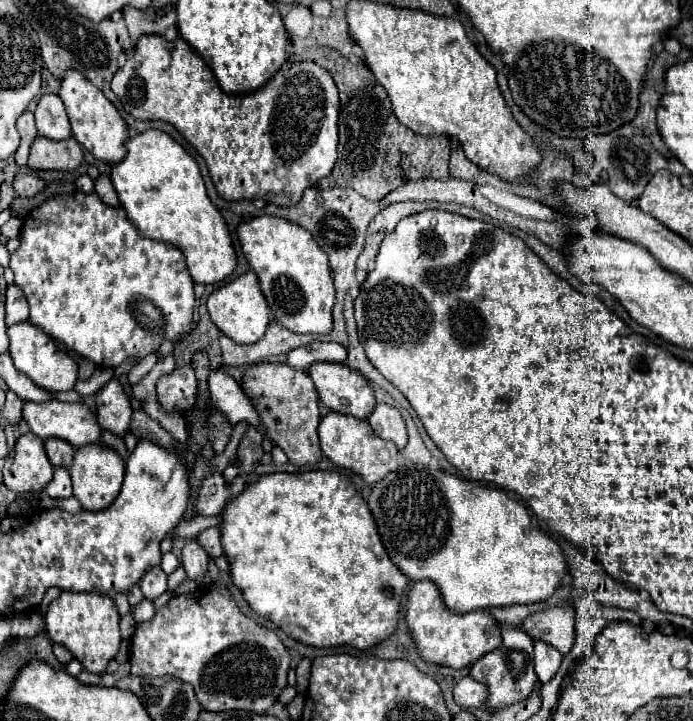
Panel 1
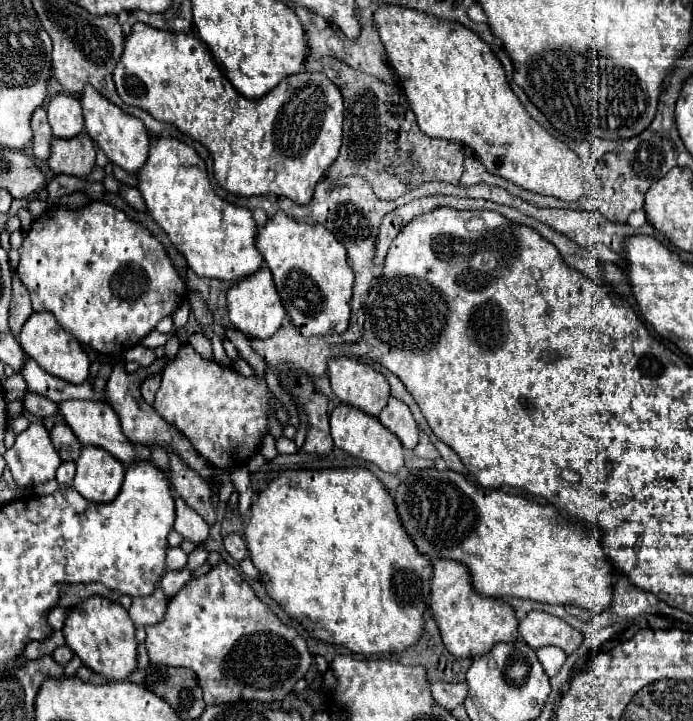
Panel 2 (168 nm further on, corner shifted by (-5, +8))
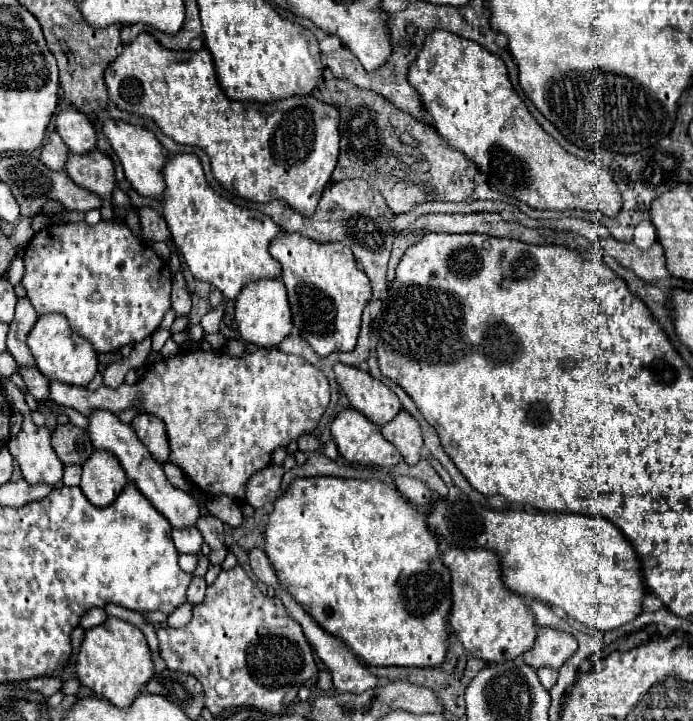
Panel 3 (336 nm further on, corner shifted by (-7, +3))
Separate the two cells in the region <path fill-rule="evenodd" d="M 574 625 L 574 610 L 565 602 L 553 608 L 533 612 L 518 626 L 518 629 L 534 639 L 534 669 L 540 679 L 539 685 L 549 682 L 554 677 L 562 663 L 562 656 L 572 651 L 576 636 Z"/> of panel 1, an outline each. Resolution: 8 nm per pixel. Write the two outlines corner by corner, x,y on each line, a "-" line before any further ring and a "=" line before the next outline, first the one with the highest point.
567,602
556,607
533,612
527,616
518,629
531,639
545,642
554,650
568,655
575,642
574,610
=
534,640
534,669
540,679
539,685
549,682
559,670
561,663
562,653
545,642

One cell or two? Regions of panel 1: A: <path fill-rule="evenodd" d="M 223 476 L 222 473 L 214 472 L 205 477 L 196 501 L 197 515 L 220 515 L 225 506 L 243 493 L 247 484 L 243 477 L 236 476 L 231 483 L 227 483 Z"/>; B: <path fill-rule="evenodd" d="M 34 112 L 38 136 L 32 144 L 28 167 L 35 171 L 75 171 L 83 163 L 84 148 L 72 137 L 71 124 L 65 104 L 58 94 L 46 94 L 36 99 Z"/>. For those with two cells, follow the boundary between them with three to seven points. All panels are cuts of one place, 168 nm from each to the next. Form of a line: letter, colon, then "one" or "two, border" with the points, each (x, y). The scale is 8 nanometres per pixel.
A: one
B: two, border (38, 136), (45, 136), (53, 140), (71, 137)

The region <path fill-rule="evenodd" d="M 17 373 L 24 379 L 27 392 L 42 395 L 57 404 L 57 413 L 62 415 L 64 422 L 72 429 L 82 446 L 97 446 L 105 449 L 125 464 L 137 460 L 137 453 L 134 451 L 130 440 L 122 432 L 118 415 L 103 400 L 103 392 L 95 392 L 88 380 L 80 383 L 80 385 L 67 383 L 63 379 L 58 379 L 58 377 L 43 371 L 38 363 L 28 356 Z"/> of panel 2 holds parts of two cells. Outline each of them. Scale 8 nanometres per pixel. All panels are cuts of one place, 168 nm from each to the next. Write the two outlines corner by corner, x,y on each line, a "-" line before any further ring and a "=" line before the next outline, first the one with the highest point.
28,356
17,373
24,379
27,392
42,395
56,404
74,399
103,400
103,392
95,392
88,380
80,385
67,383
43,371
38,363
=
74,399
62,401
57,403
57,413
62,415
64,422
72,429
82,446
97,446
105,449
125,464
137,460
137,453
134,451
130,440
122,432
118,415
105,400

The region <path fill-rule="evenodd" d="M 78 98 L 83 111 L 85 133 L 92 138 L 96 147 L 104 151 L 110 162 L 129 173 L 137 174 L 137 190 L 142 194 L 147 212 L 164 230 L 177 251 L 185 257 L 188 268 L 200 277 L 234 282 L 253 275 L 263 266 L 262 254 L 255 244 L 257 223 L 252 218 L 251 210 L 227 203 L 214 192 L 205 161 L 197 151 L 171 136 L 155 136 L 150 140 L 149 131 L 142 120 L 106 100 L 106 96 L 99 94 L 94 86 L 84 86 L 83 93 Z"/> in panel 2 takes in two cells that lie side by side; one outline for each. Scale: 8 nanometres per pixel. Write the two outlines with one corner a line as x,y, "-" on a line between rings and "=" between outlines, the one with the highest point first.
84,86
78,98
83,111
85,133
92,138
96,147
104,151
110,162
129,173
137,174
146,163
151,142
143,121
106,100
106,96
99,94
94,86
=
155,136
150,142
146,163
141,169
138,170
137,173
137,190
140,191
140,194
142,194
147,212
152,216
152,219
154,219
156,224
158,224
159,227
164,230
169,240
172,242
172,245
178,249
177,251
182,253
183,257
185,257
185,260
188,263
188,268
193,269
194,273
200,277
206,277
210,280
215,278
218,280
224,280
225,282
234,282
241,280
241,278
246,278
250,275
253,275
255,271
258,268
261,268
261,266
264,264
262,254
258,251
258,248
255,244
257,223
255,223
255,219
252,218
253,215
250,209
246,207
238,207
237,205
232,205
227,203
225,200
222,200
222,198
214,192
215,189
210,183
210,180
211,179
209,179
208,171
206,170
205,161
200,158
199,153
192,147
171,136

